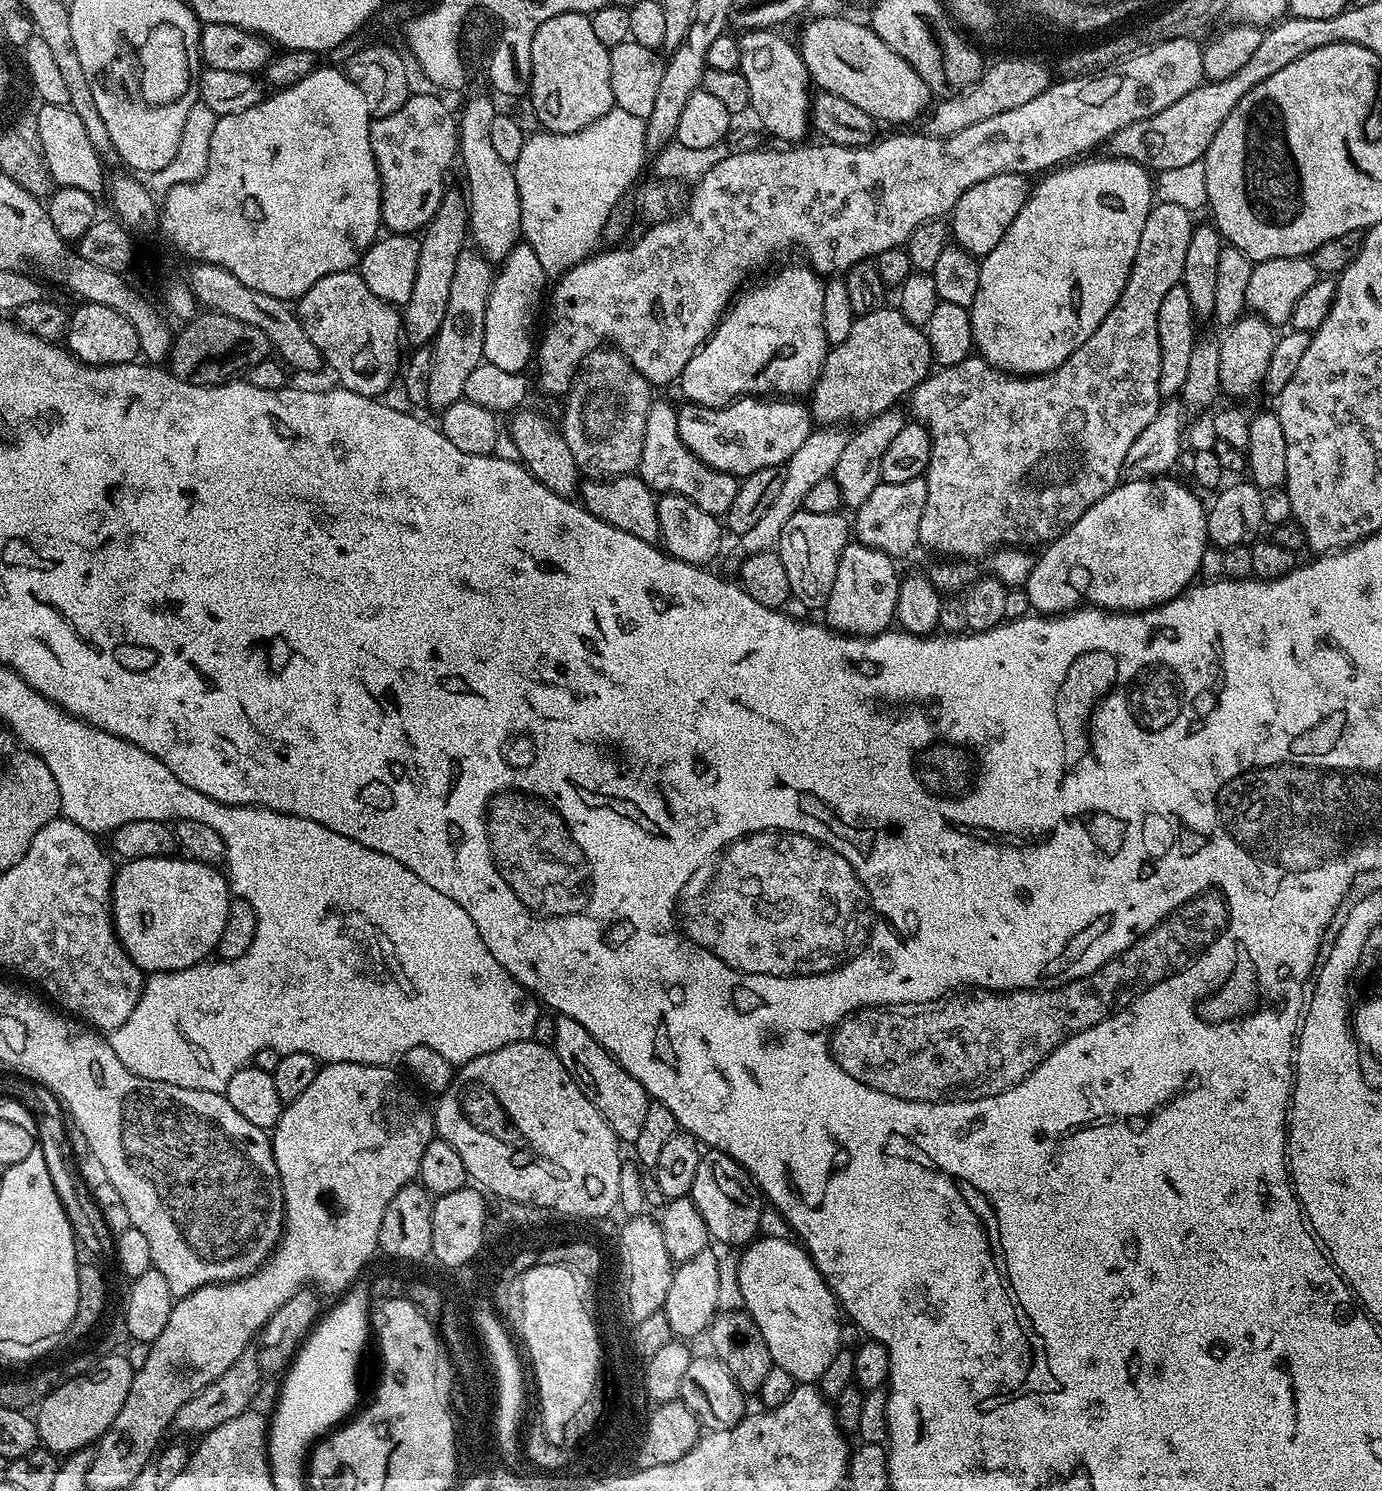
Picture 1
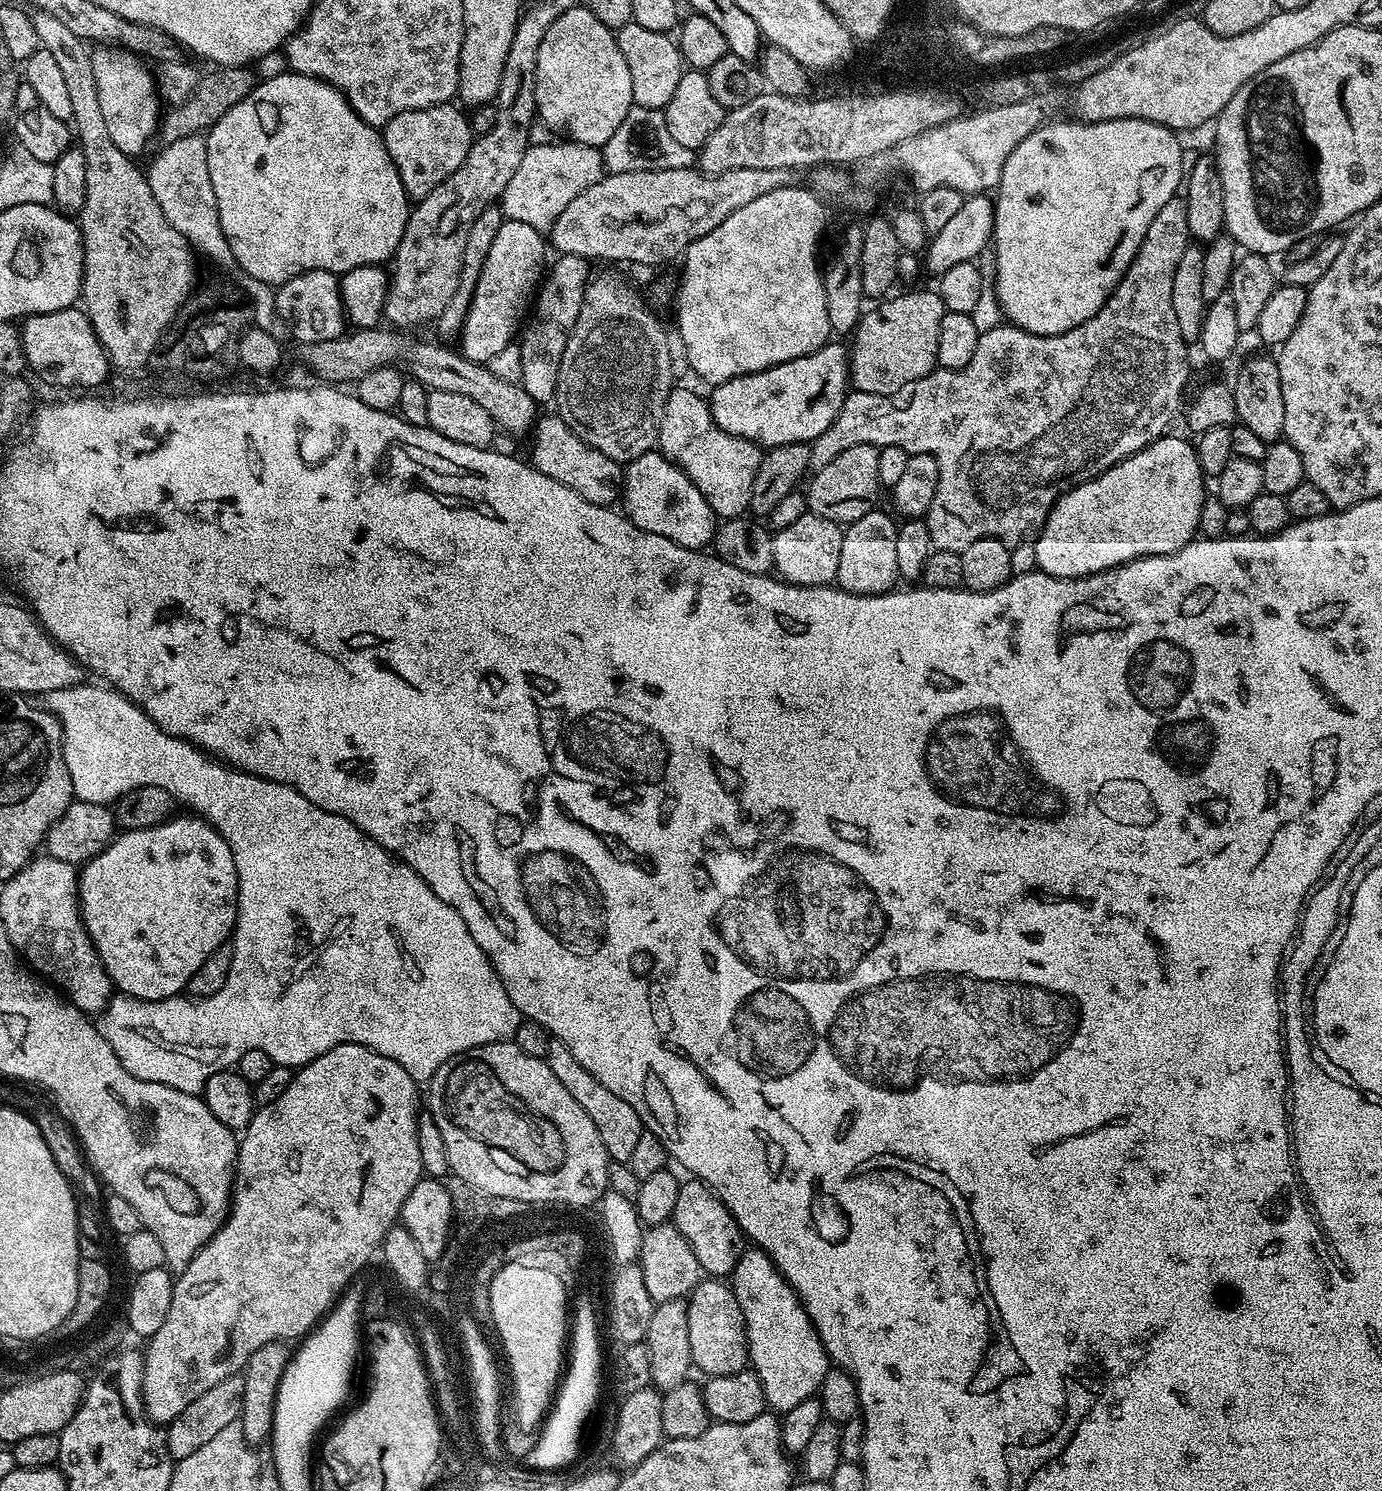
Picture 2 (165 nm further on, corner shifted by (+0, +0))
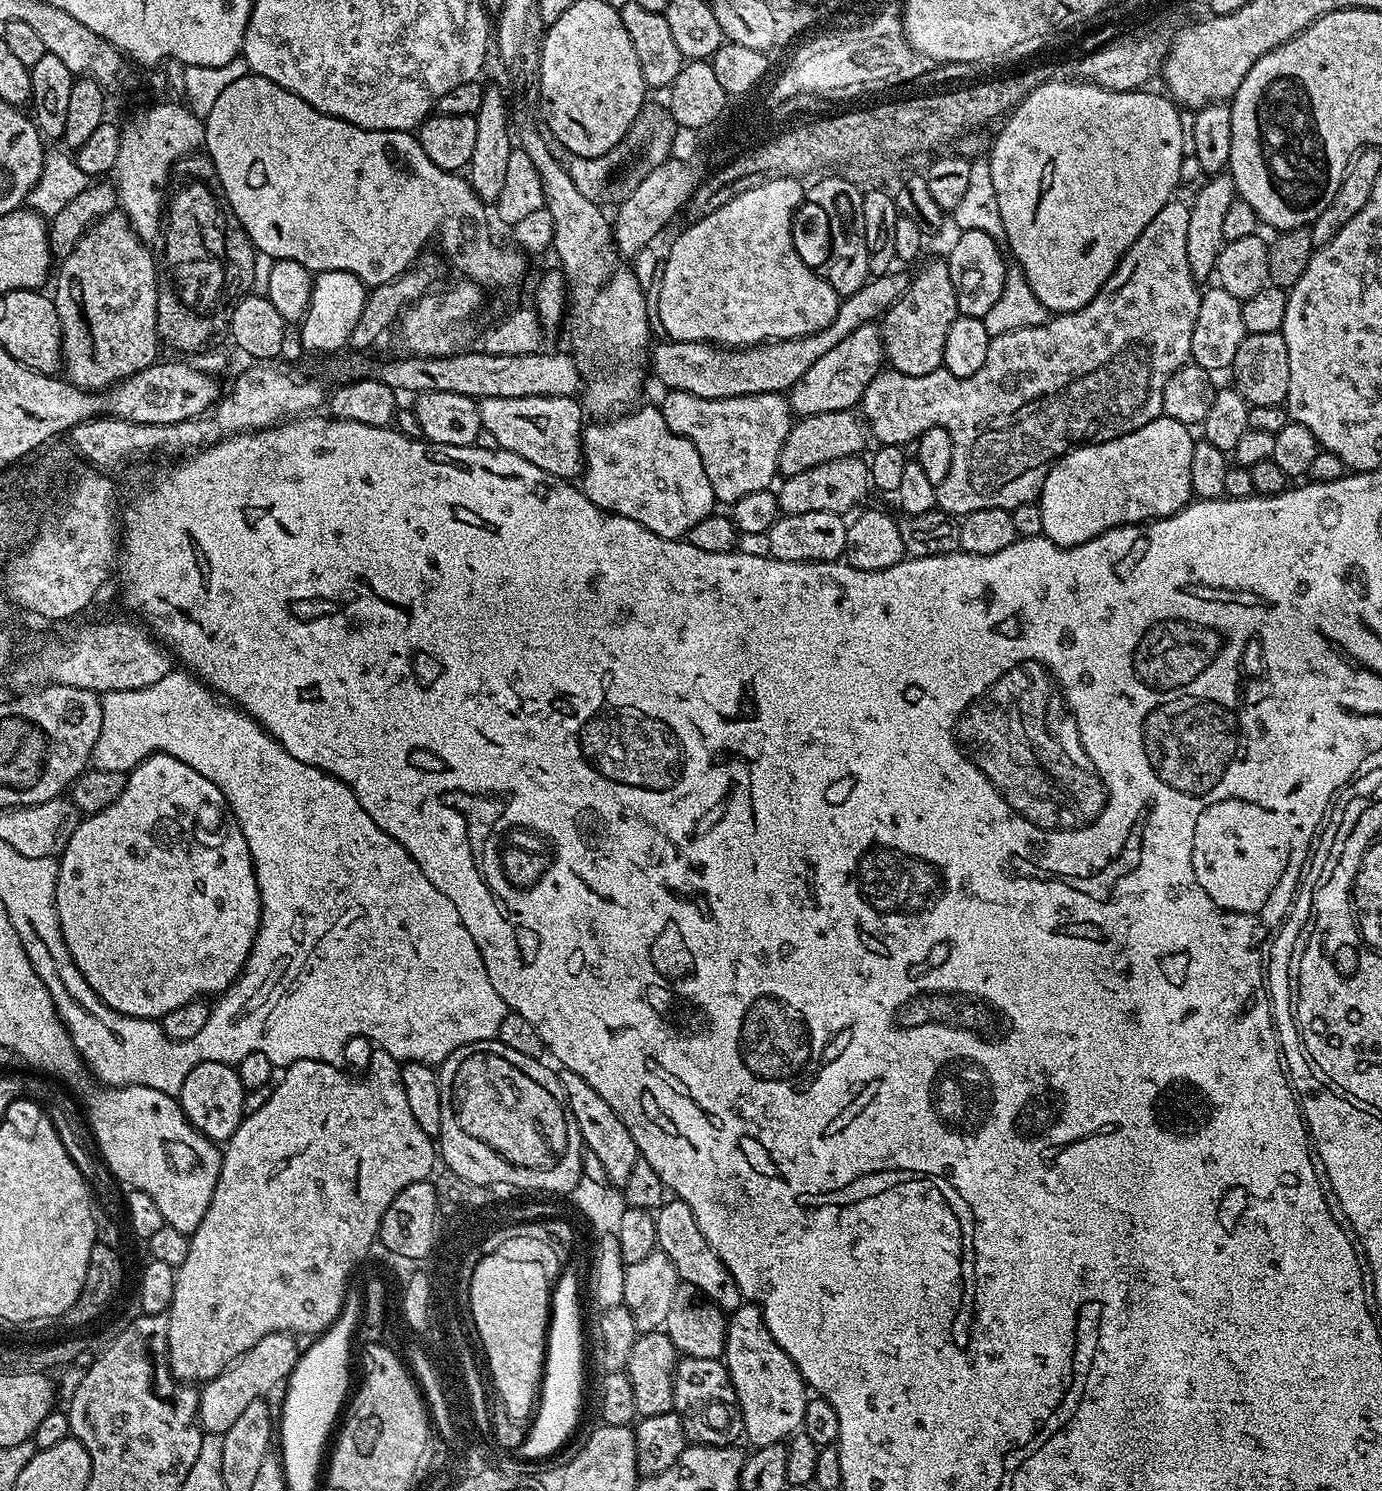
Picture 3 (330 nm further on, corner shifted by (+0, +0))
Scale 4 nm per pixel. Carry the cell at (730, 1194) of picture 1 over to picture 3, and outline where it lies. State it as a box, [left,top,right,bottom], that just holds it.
[654,1198,745,1314]

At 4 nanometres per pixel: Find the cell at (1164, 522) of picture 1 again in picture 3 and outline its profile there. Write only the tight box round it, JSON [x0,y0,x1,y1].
[1038,414,1194,548]

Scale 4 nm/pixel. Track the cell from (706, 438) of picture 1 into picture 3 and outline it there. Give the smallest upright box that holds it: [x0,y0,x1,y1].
[786,323,885,417]

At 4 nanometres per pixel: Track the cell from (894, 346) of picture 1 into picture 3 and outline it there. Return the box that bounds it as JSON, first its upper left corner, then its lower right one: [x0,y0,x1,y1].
[879,259,958,376]

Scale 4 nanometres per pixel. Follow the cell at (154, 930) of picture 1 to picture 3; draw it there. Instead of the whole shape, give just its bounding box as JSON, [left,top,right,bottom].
[56,752,260,1021]

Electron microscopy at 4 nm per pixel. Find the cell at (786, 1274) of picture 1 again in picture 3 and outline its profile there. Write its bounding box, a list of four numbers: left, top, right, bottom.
[722,1302,810,1448]

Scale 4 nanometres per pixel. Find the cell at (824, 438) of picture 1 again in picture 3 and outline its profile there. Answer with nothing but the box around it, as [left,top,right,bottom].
[862,198,1202,518]

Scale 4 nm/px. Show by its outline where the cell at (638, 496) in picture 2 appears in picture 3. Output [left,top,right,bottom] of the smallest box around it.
[582,407,718,540]

